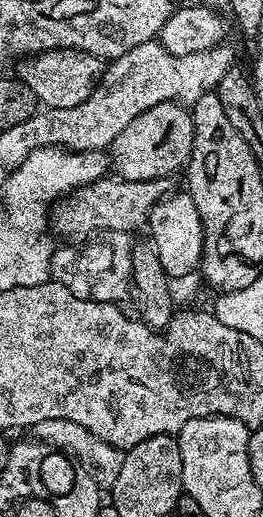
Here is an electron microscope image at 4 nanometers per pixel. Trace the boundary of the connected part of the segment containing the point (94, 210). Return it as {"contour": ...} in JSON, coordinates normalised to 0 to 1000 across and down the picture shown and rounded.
{"contour":[[[395,340],[373,344],[365,352],[342,352],[338,356],[323,356],[308,364],[293,364],[289,368],[270,369],[270,373],[262,375],[240,377],[240,381],[228,383],[224,389],[194,400],[186,408],[190,443],[205,447],[205,451],[221,455],[228,462],[236,462],[232,458],[240,458],[240,464],[300,464],[285,460],[331,460],[346,451],[357,449],[357,445],[407,445],[392,449],[483,449],[468,445],[513,445],[529,435],[540,433],[540,429],[548,435],[548,431],[555,431],[563,424],[570,424],[574,406],[593,398],[593,395],[605,393],[616,383],[631,383],[639,375],[654,373],[658,360],[650,360],[650,356],[658,356],[650,344],[586,344],[582,348],[521,348],[517,352],[510,352],[506,348],[475,348],[471,344],[445,344],[433,340]]]}

